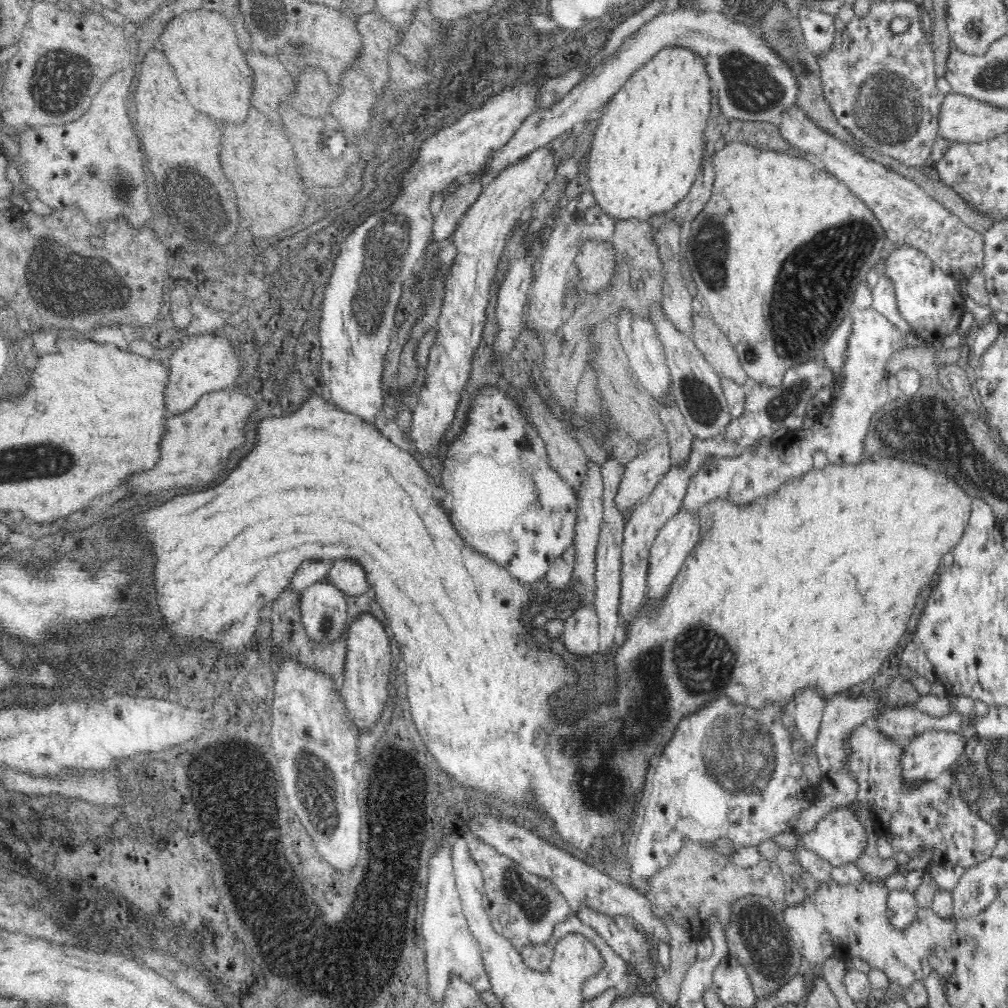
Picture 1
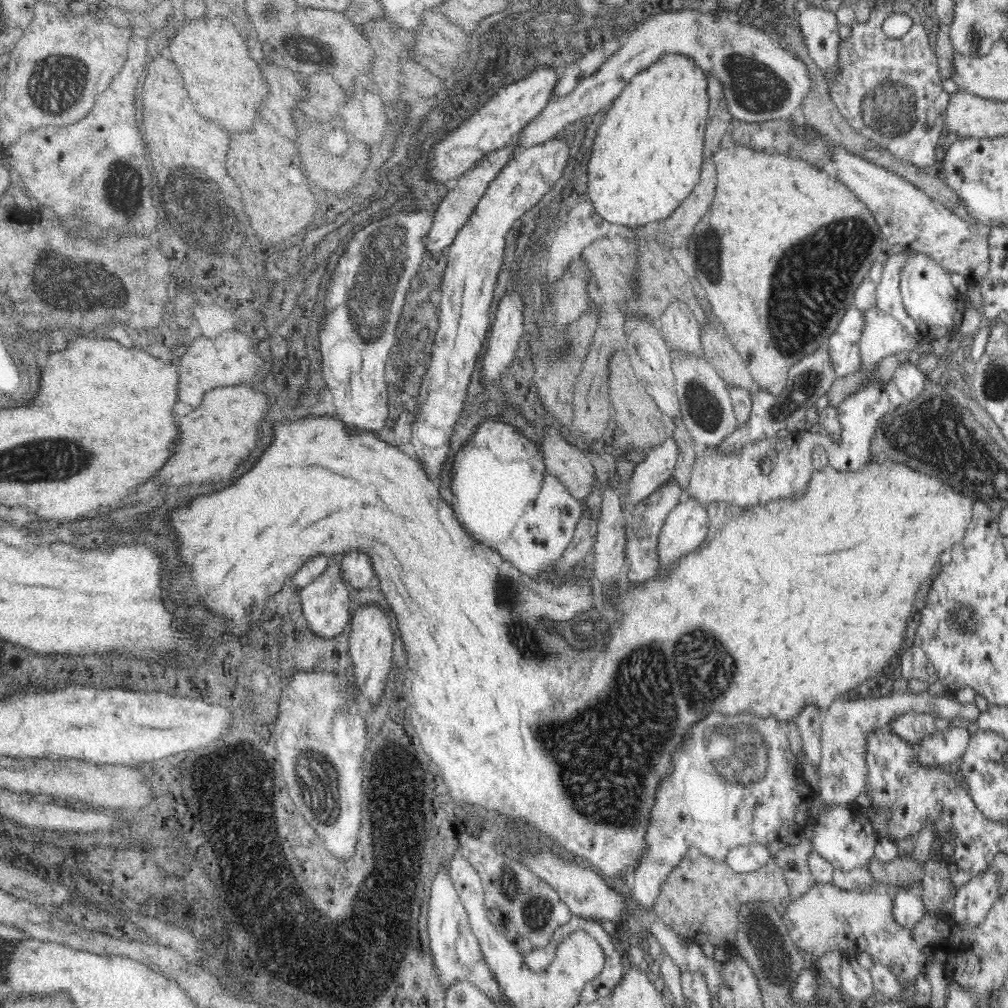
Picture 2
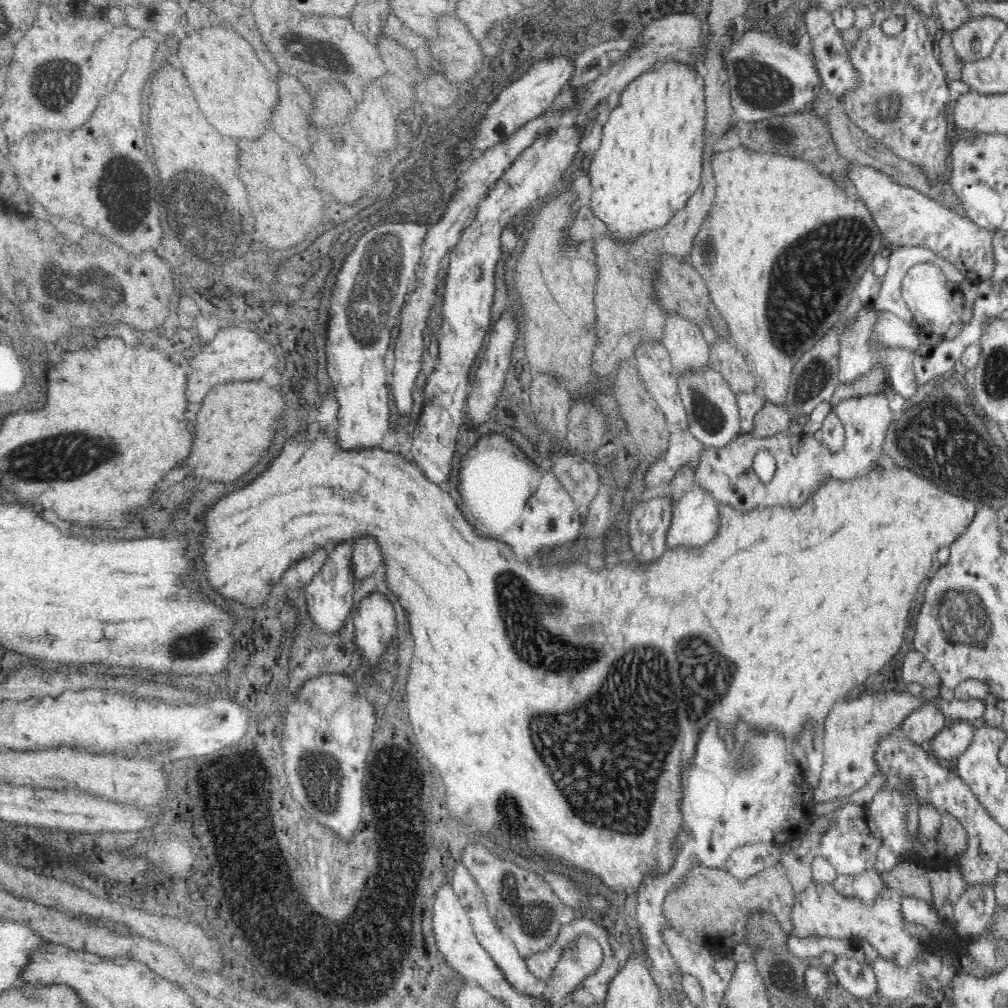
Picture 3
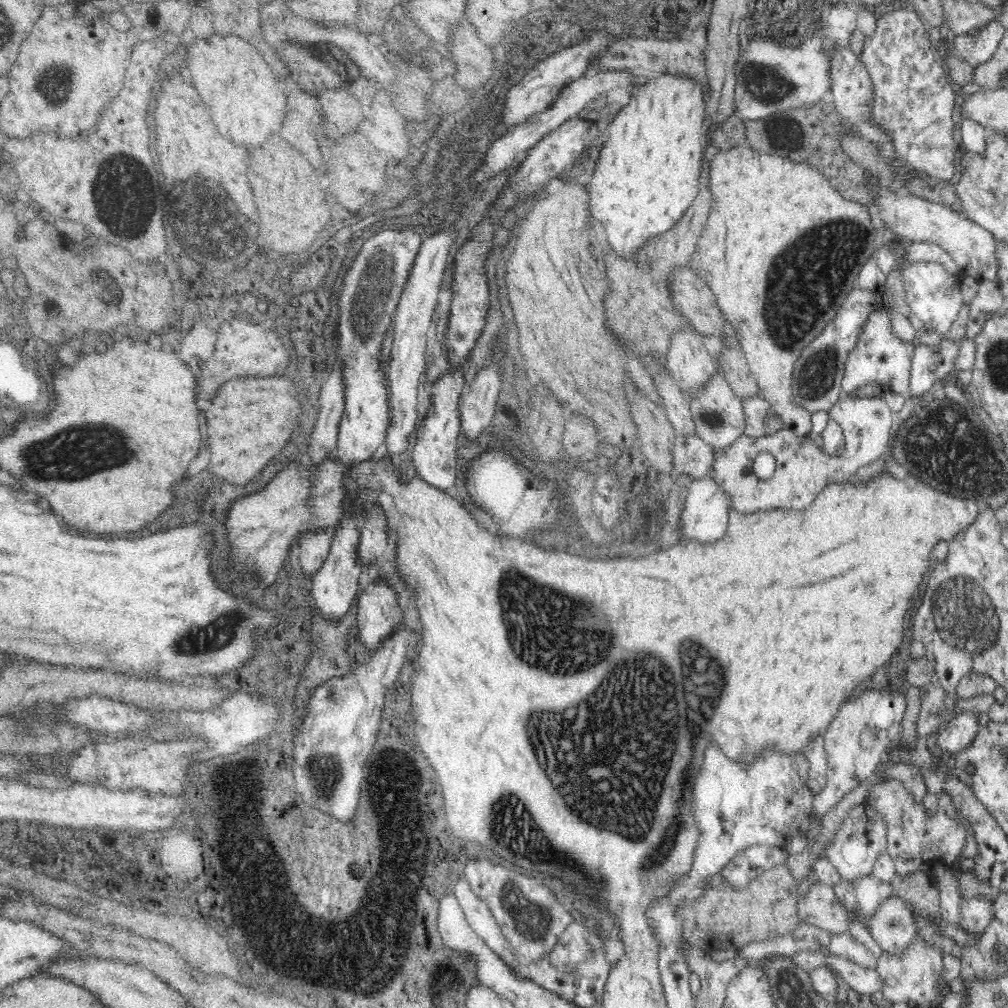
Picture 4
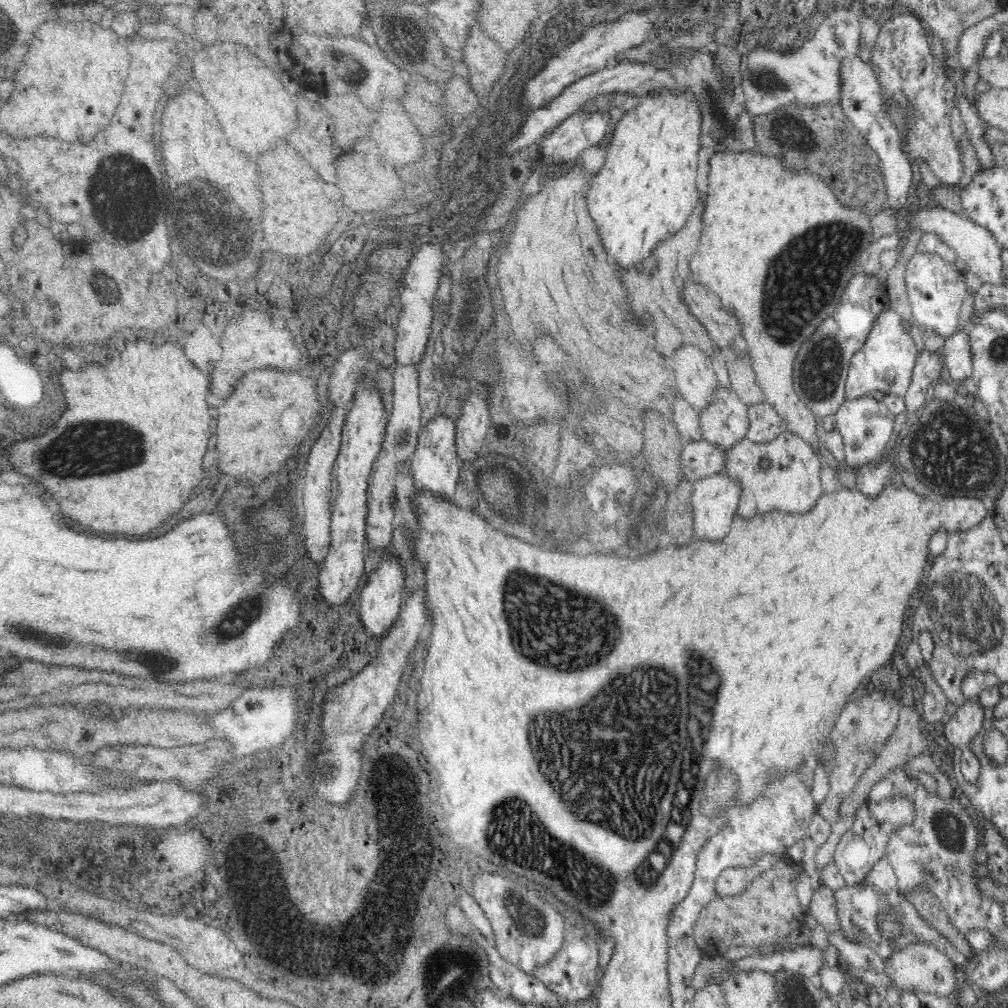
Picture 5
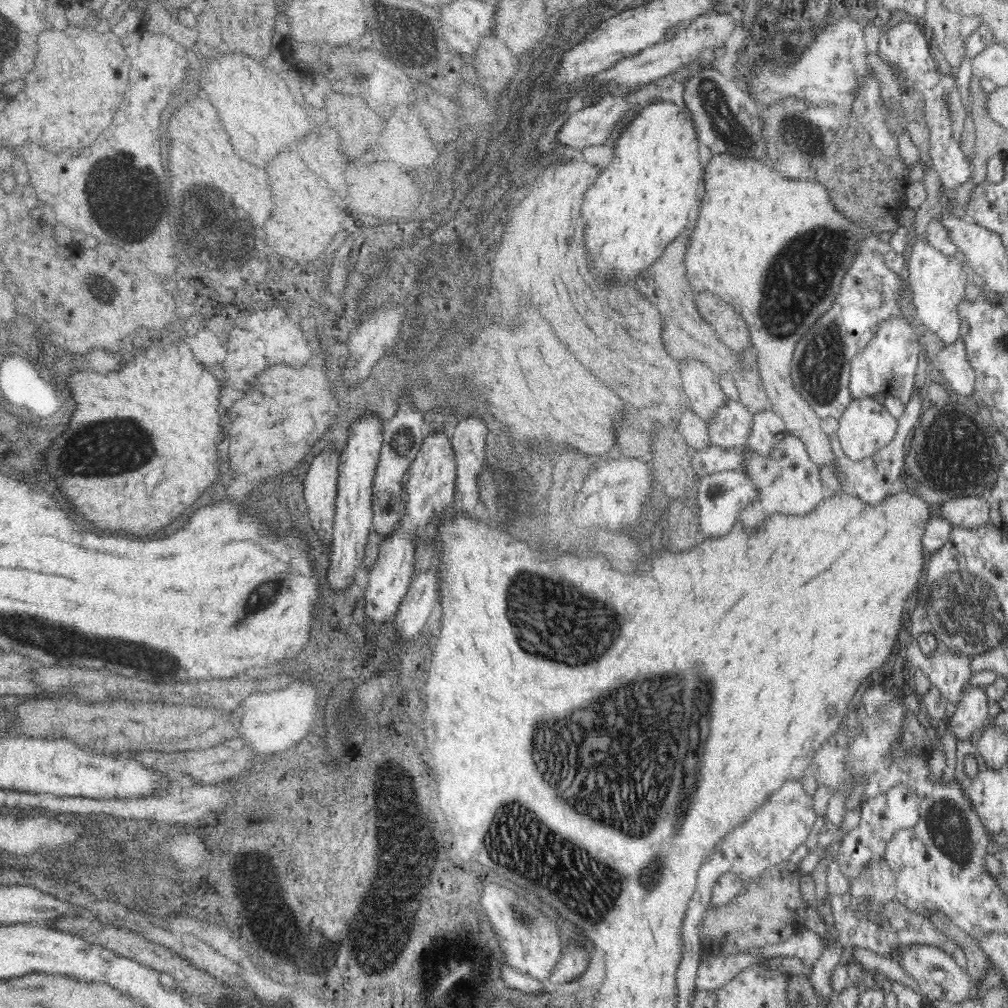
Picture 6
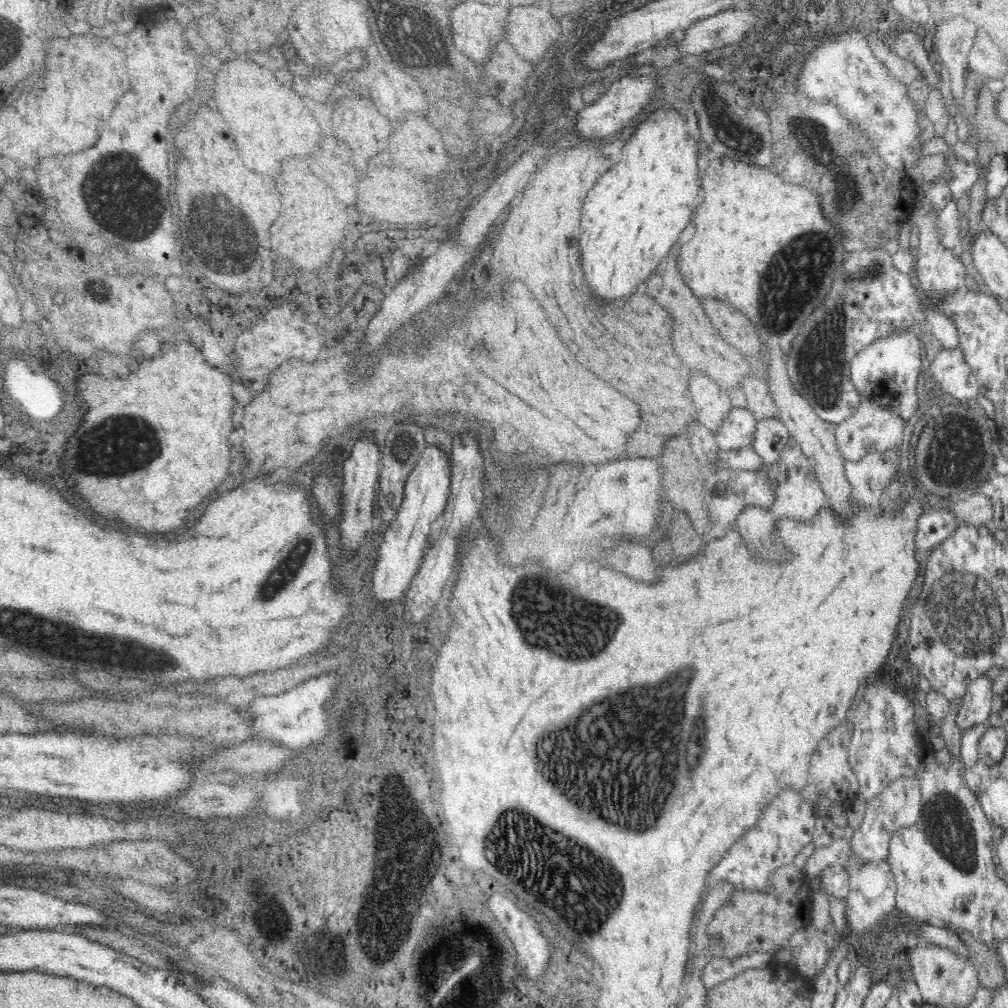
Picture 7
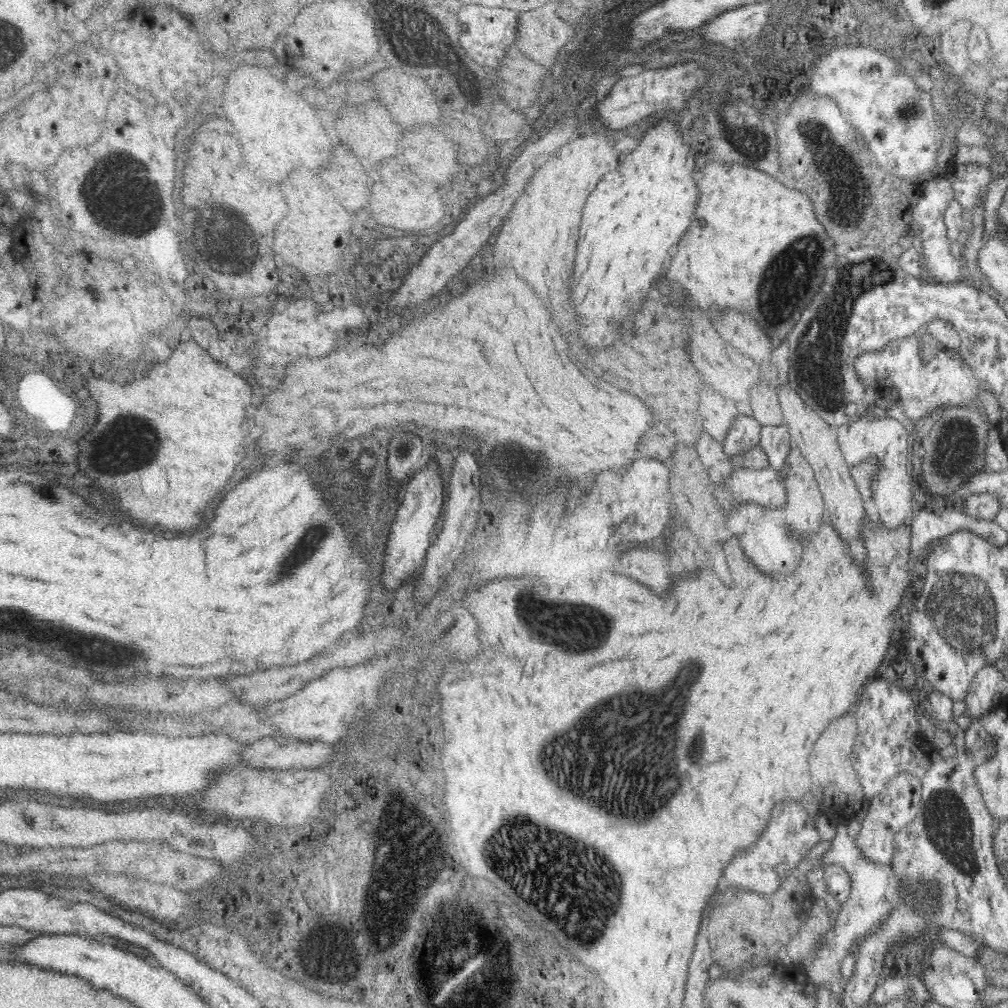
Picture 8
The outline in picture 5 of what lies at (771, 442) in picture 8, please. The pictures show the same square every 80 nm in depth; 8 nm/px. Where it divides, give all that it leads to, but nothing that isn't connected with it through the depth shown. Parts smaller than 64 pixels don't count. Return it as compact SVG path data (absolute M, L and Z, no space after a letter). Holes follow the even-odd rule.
M765 400L748 407L749 427L747 439L752 442L771 442L786 431L786 424Z

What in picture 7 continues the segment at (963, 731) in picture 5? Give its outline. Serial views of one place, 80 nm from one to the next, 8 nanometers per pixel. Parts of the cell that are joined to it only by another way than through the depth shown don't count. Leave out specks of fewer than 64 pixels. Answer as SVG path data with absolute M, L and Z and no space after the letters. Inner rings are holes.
M981 674L969 684L956 714L956 725L960 727L960 731L964 732L975 724L983 723L990 716L990 706L994 698L992 682L988 675Z

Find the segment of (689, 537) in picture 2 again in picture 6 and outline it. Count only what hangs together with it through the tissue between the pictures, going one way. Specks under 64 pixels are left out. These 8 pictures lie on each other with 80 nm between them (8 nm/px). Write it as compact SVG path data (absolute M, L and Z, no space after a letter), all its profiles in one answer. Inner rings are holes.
M720 471L699 478L696 497L700 508L698 513L698 528L708 538L728 536L732 531L734 522L738 520L741 512L747 507L756 506L758 493L750 477L742 471Z

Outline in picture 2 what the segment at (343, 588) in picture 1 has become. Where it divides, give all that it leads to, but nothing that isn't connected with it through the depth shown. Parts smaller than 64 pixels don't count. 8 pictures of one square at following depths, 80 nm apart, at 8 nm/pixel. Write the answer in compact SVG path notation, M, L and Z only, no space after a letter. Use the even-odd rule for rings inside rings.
M366 551L354 552L340 558L344 583L356 590L378 590L380 579L372 567L372 559Z

